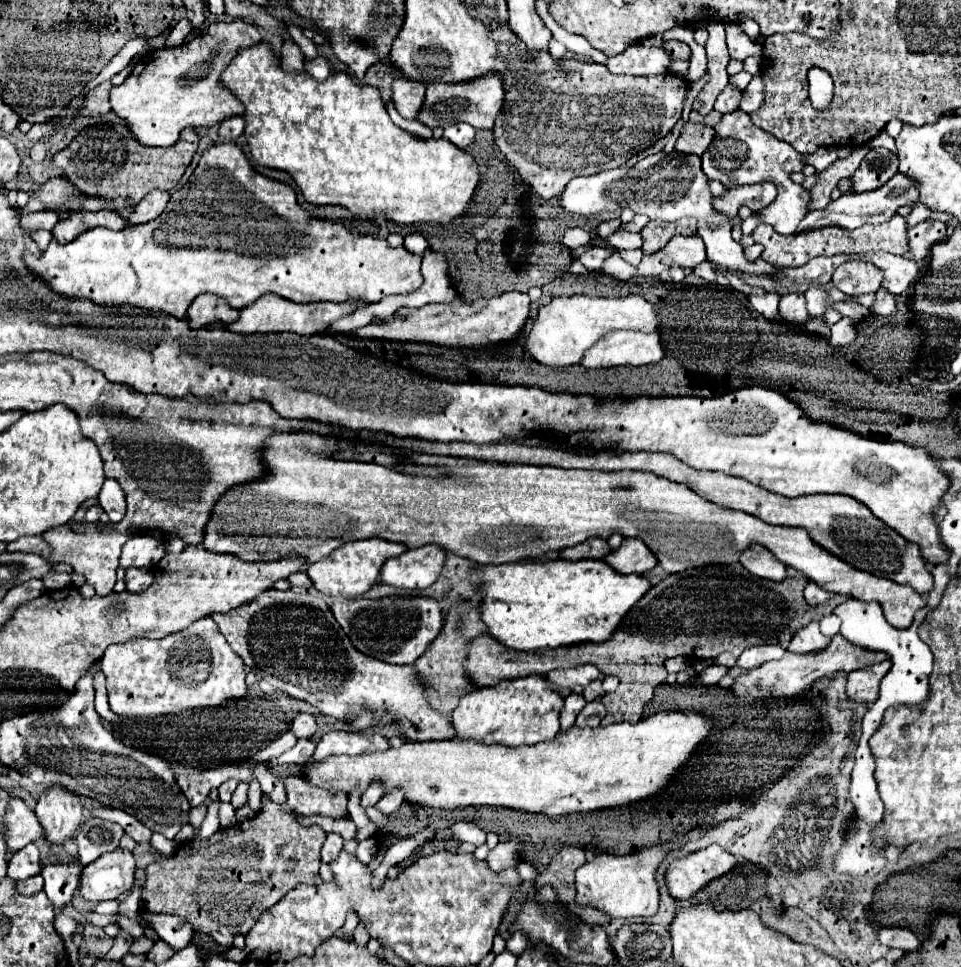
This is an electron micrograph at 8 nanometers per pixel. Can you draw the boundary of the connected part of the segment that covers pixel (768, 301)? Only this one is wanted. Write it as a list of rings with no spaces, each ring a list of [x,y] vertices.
[[[765,294],[765,296],[747,296],[751,306],[763,314],[767,320],[771,320],[777,314],[777,306],[779,306],[779,298],[777,294]]]

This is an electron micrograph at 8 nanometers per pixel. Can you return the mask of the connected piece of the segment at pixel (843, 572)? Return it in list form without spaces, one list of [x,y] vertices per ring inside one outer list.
[[[289,434],[289,436],[275,436],[265,444],[265,450],[261,450],[261,462],[263,462],[263,476],[251,482],[245,482],[241,486],[233,486],[229,488],[223,496],[221,502],[215,502],[215,508],[211,510],[211,518],[205,524],[205,550],[209,552],[217,552],[217,554],[233,554],[245,562],[275,562],[281,558],[303,558],[305,564],[301,566],[299,572],[305,572],[309,564],[321,560],[323,556],[327,556],[331,550],[335,550],[337,546],[341,546],[343,542],[351,542],[351,540],[365,540],[365,538],[385,538],[389,542],[399,542],[405,544],[407,548],[421,548],[425,544],[437,544],[441,546],[445,552],[451,552],[455,556],[461,558],[469,558],[477,564],[507,564],[507,562],[521,562],[527,558],[537,558],[543,556],[547,552],[559,552],[563,548],[575,546],[585,542],[591,536],[599,536],[599,538],[609,538],[615,532],[623,534],[625,538],[639,538],[645,542],[647,548],[651,548],[651,552],[655,554],[655,558],[659,560],[661,568],[667,574],[677,574],[681,570],[689,570],[689,568],[697,568],[697,566],[707,566],[707,564],[731,564],[739,560],[739,554],[749,548],[749,544],[761,544],[765,546],[769,552],[773,552],[783,564],[793,566],[795,570],[803,572],[807,578],[815,580],[821,588],[829,588],[829,592],[837,592],[837,594],[845,594],[845,596],[853,596],[853,598],[861,598],[867,602],[879,602],[883,608],[883,614],[887,618],[887,622],[895,628],[909,628],[913,622],[913,616],[917,612],[917,608],[923,608],[925,596],[915,592],[909,586],[899,586],[893,584],[893,580],[885,580],[885,578],[877,578],[877,576],[869,576],[867,572],[857,572],[855,568],[849,568],[843,560],[837,560],[835,556],[829,556],[829,552],[817,548],[813,544],[813,540],[809,540],[809,534],[803,528],[787,528],[787,526],[771,526],[765,524],[761,518],[755,518],[751,514],[745,512],[737,512],[737,510],[729,510],[729,508],[721,508],[705,498],[701,498],[699,494],[695,494],[693,490],[681,486],[681,484],[673,484],[665,478],[659,478],[655,474],[647,474],[647,472],[633,472],[633,470],[621,470],[621,472],[599,472],[599,470],[565,470],[565,468],[557,468],[557,466],[533,466],[533,464],[507,464],[507,462],[485,462],[485,460],[471,460],[471,458],[453,458],[453,456],[433,456],[433,454],[417,454],[417,452],[407,452],[407,458],[411,462],[415,462],[415,466],[435,466],[435,468],[445,468],[449,470],[447,476],[441,478],[429,478],[429,476],[411,476],[411,474],[403,474],[403,472],[395,472],[387,466],[379,466],[375,462],[353,462],[353,460],[335,460],[329,456],[321,456],[321,452],[309,452],[303,450],[303,446],[307,448],[317,448],[321,446],[321,442],[329,442],[323,436],[313,436],[313,434]]]

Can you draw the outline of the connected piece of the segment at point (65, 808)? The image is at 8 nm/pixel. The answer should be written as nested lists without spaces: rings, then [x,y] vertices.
[[[53,786],[41,794],[35,814],[45,830],[45,840],[51,844],[63,846],[71,840],[83,822],[79,796],[73,792],[65,792],[61,786]]]

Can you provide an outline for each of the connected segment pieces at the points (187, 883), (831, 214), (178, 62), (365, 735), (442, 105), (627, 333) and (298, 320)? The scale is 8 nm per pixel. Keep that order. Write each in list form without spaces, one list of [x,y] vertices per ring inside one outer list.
[[[303,776],[287,778],[285,788],[287,802],[283,806],[273,804],[267,796],[263,796],[261,812],[245,824],[219,830],[209,840],[193,840],[185,848],[179,848],[173,858],[151,862],[145,868],[147,880],[141,894],[141,904],[145,910],[153,914],[175,914],[187,918],[195,932],[211,936],[221,946],[233,946],[233,938],[237,934],[247,936],[259,916],[277,904],[289,890],[293,890],[297,884],[315,884],[321,864],[319,850],[327,834],[319,826],[301,826],[293,814],[325,814],[331,818],[343,818],[348,815],[347,796],[343,792],[331,794],[325,788],[317,788]]]
[[[895,174],[885,186],[881,186],[873,192],[841,196],[839,200],[831,200],[825,210],[809,212],[801,220],[801,224],[797,226],[795,234],[809,232],[809,230],[819,230],[819,228],[825,228],[825,226],[839,226],[839,228],[845,228],[845,230],[855,230],[863,224],[881,224],[881,222],[889,220],[899,206],[913,206],[913,200],[917,200],[917,188],[913,188],[913,184],[909,184],[909,180],[905,180],[905,176]]]
[[[235,20],[231,24],[215,22],[205,34],[177,48],[153,50],[135,64],[131,76],[121,86],[111,88],[111,112],[125,122],[143,146],[173,146],[185,128],[211,128],[225,118],[243,116],[243,104],[219,86],[219,74],[239,48],[259,42],[257,28]]]
[[[327,732],[313,754],[315,760],[323,760],[331,754],[347,754],[347,756],[357,756],[357,754],[373,754],[373,752],[383,752],[389,748],[387,738],[381,734],[371,734],[371,732]]]
[[[485,76],[481,80],[471,80],[465,84],[429,84],[425,102],[421,106],[421,112],[417,120],[431,130],[445,128],[449,124],[455,124],[459,120],[471,124],[473,128],[493,128],[493,122],[503,106],[503,88],[501,80],[497,76]]]
[[[615,330],[593,344],[581,360],[585,368],[613,366],[647,366],[665,358],[661,336],[657,332],[643,334],[633,330]]]
[[[265,294],[261,296],[257,302],[245,306],[243,310],[239,310],[239,318],[229,324],[227,328],[231,332],[239,332],[239,334],[267,334],[267,332],[293,332],[293,334],[301,334],[301,336],[309,336],[309,334],[323,334],[325,328],[329,326],[329,322],[343,318],[347,314],[353,314],[357,308],[363,308],[365,304],[333,304],[333,302],[315,302],[315,304],[293,304],[277,294]]]

